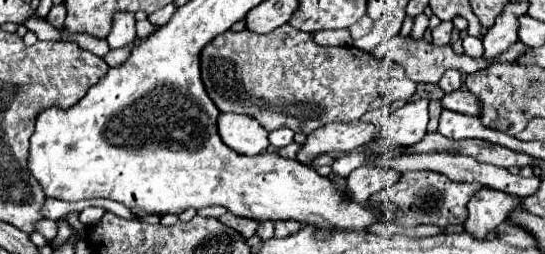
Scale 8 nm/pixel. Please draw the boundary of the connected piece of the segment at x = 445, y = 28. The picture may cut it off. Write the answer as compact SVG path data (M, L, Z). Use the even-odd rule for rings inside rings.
M444 21L444 23L440 23L436 29L432 29L432 43L434 45L446 45L446 43L450 43L450 33L452 33L452 23L450 21Z

